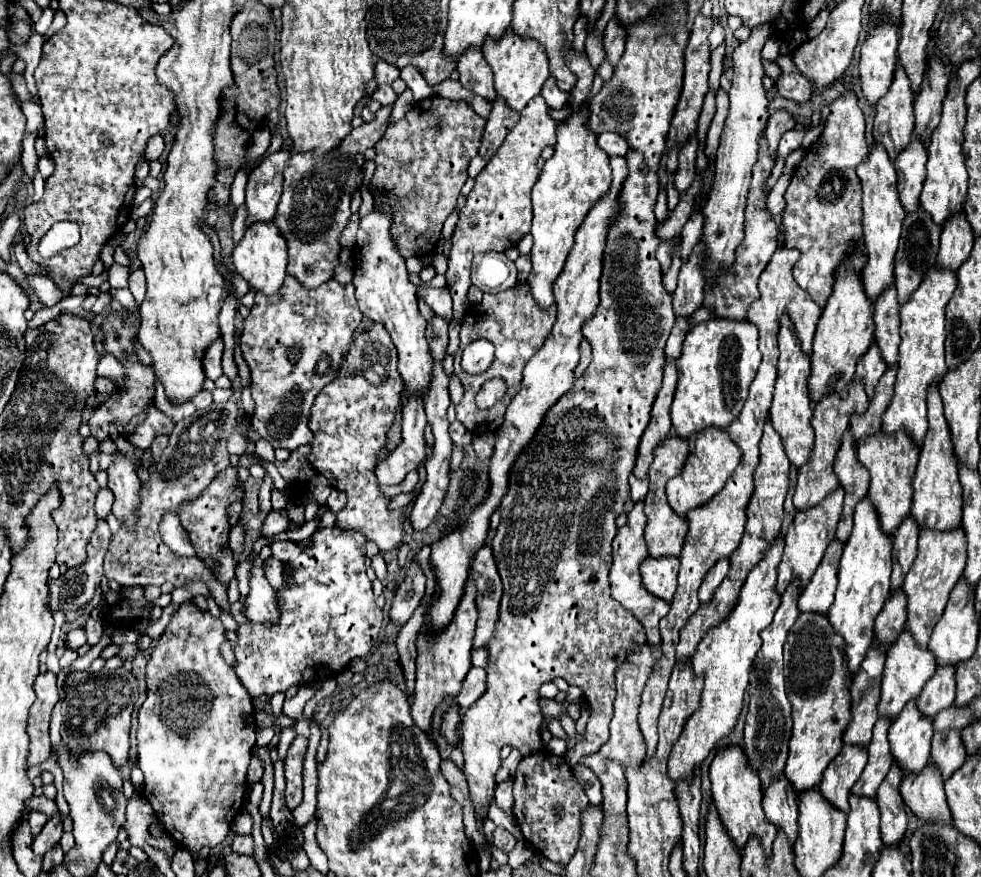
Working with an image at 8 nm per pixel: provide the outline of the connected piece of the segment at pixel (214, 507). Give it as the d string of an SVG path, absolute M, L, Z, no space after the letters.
M228 466L226 470L222 470L216 480L196 498L190 502L184 502L184 506L180 508L178 516L182 526L186 528L192 546L196 548L196 554L200 558L212 558L216 560L214 564L214 574L218 576L218 580L222 580L222 584L228 584L234 578L234 562L232 560L232 550L228 548L228 536L230 536L230 522L228 522L228 508L232 504L230 496L236 496L236 502L244 500L244 486L238 480L238 470L234 466Z

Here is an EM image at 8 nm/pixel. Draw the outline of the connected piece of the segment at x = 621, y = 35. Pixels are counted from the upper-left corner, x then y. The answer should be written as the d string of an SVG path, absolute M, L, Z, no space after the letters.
M610 20L604 30L604 52L610 64L616 64L620 60L624 52L624 40L626 40L626 32L618 26L616 20Z

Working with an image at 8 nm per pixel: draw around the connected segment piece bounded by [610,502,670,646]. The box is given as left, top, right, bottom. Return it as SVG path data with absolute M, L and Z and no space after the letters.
M638 502L628 512L628 524L618 530L618 534L612 542L614 562L612 562L612 568L610 568L610 586L612 586L612 598L618 600L624 608L628 608L642 622L644 630L646 630L646 636L648 636L648 644L660 646L658 622L660 622L660 618L664 618L668 614L670 604L664 602L662 598L654 598L642 584L640 564L642 564L642 560L648 558L648 550L646 550L646 542L644 542L644 528L646 528L646 516L644 516L644 510L642 510L642 502Z

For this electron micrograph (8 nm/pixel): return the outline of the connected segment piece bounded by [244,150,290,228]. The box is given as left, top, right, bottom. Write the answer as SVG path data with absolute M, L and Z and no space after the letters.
M280 150L264 158L264 162L254 168L246 184L246 228L254 222L268 222L276 214L276 206L282 194L282 170L290 158L288 150Z

